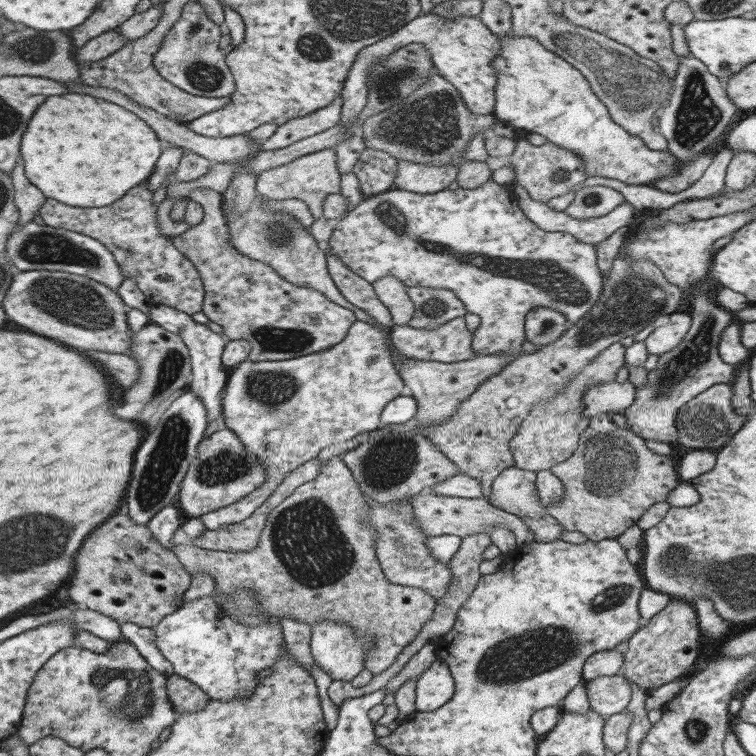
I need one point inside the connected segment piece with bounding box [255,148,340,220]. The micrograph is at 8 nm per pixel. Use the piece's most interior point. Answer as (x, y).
(309, 178)

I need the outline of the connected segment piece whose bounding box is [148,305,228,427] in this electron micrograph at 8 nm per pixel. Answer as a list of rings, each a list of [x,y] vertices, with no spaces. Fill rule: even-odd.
[[[155,305],[149,307],[148,320],[153,325],[167,330],[177,336],[180,336],[185,344],[188,356],[190,357],[190,370],[192,378],[188,385],[191,390],[203,404],[206,412],[206,423],[216,422],[219,427],[223,426],[223,417],[221,416],[221,392],[226,388],[227,374],[223,371],[220,357],[226,345],[227,337],[222,334],[211,332],[205,324],[198,324],[191,319],[189,314],[184,314],[180,310],[175,310],[167,306]]]

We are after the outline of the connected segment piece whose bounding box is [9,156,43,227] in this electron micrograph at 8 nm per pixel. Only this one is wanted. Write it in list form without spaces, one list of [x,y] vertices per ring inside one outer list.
[[[20,156],[17,157],[17,163],[15,163],[15,167],[13,167],[9,175],[13,186],[13,203],[15,203],[18,212],[18,224],[21,227],[21,225],[33,220],[33,215],[39,214],[43,194],[27,182],[23,172],[23,161]]]

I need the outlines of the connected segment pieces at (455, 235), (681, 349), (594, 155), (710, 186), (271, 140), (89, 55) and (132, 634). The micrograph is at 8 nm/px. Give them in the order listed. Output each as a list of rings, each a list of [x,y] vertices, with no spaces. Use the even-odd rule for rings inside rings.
[[[491,179],[477,188],[457,188],[455,190],[443,189],[433,194],[415,194],[401,189],[391,188],[382,193],[362,197],[357,205],[345,217],[332,223],[334,229],[331,231],[326,246],[329,246],[329,252],[339,258],[341,264],[345,264],[353,274],[360,276],[363,280],[372,283],[373,281],[385,276],[393,275],[399,279],[406,288],[411,286],[421,286],[422,288],[441,288],[442,290],[451,290],[455,297],[462,303],[467,313],[479,316],[481,323],[479,327],[471,332],[471,346],[474,354],[482,356],[483,354],[514,354],[518,357],[522,354],[521,342],[524,336],[525,316],[530,310],[542,307],[559,312],[567,323],[575,323],[580,320],[597,301],[602,290],[602,278],[599,274],[599,267],[596,261],[596,252],[594,245],[581,243],[573,235],[565,232],[545,232],[536,228],[535,224],[525,218],[521,209],[516,203],[513,193],[504,185],[499,185]]]
[[[707,277],[695,286],[691,302],[691,327],[674,350],[658,356],[655,370],[646,372],[645,384],[634,386],[633,402],[622,413],[629,424],[629,431],[645,440],[659,441],[667,444],[676,441],[674,420],[677,409],[700,392],[713,384],[728,384],[733,381],[737,366],[722,363],[718,356],[719,337],[723,330],[736,322],[734,314],[720,308],[709,296],[711,288]]]
[[[501,35],[497,37],[501,47],[497,57],[491,59],[494,78],[494,107],[492,115],[498,122],[508,124],[514,132],[524,137],[527,134],[541,134],[546,142],[551,142],[559,148],[565,148],[583,160],[583,170],[587,176],[601,176],[619,180],[631,186],[645,186],[654,183],[659,178],[673,176],[679,170],[680,160],[669,151],[651,150],[645,146],[641,138],[625,132],[615,124],[606,106],[595,96],[585,77],[573,65],[555,53],[545,49],[537,39],[523,35]]]
[[[727,146],[713,151],[713,159],[701,177],[677,193],[679,202],[689,199],[709,198],[724,192],[723,180],[727,163],[734,155]]]
[[[337,95],[327,106],[279,125],[269,138],[260,142],[261,151],[285,148],[298,140],[327,131],[339,123],[342,100]]]
[[[117,27],[107,30],[98,34],[95,38],[89,39],[81,48],[74,49],[74,61],[78,65],[87,62],[97,62],[97,60],[101,60],[101,58],[105,58],[119,50],[125,42],[125,36],[117,32]]]
[[[131,622],[123,623],[123,625],[119,625],[119,628],[125,640],[133,644],[133,648],[138,650],[151,668],[158,670],[165,676],[173,673],[170,662],[161,656],[161,652],[157,650],[157,646],[153,642],[155,636],[153,636],[151,628],[143,628]]]

